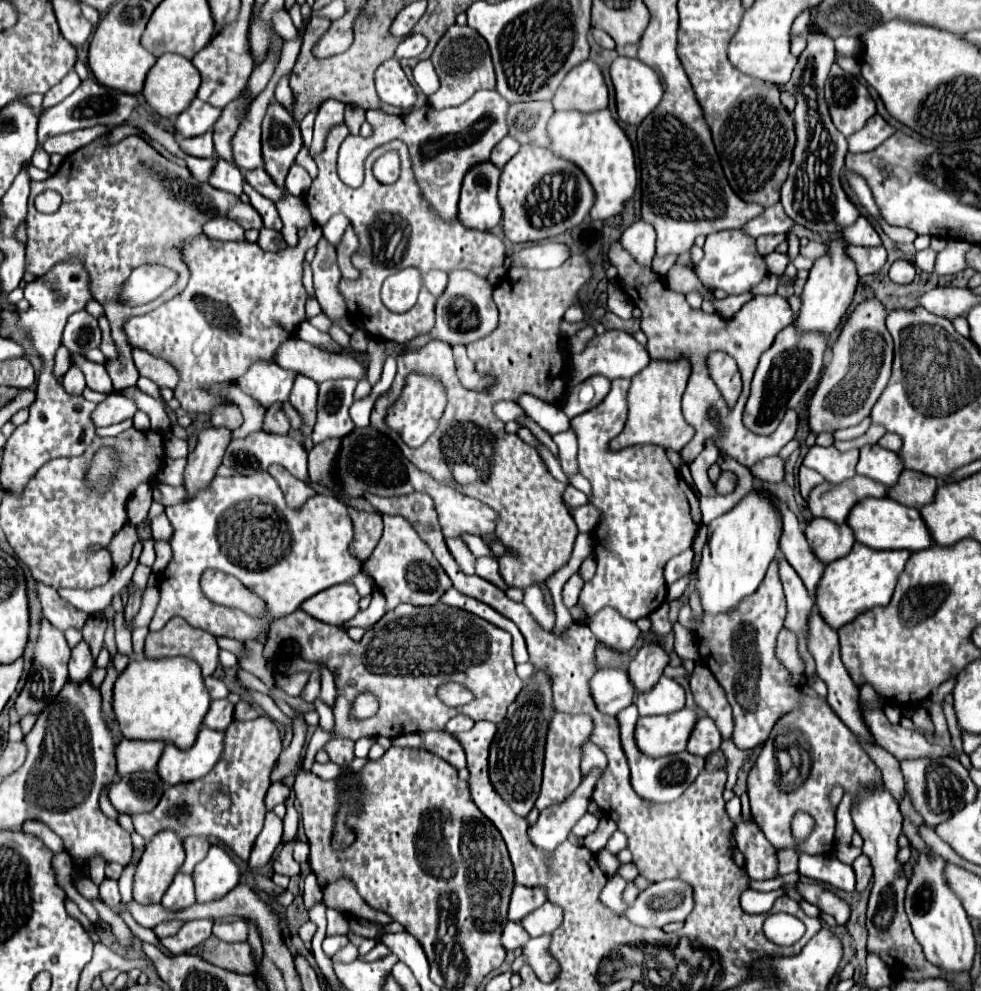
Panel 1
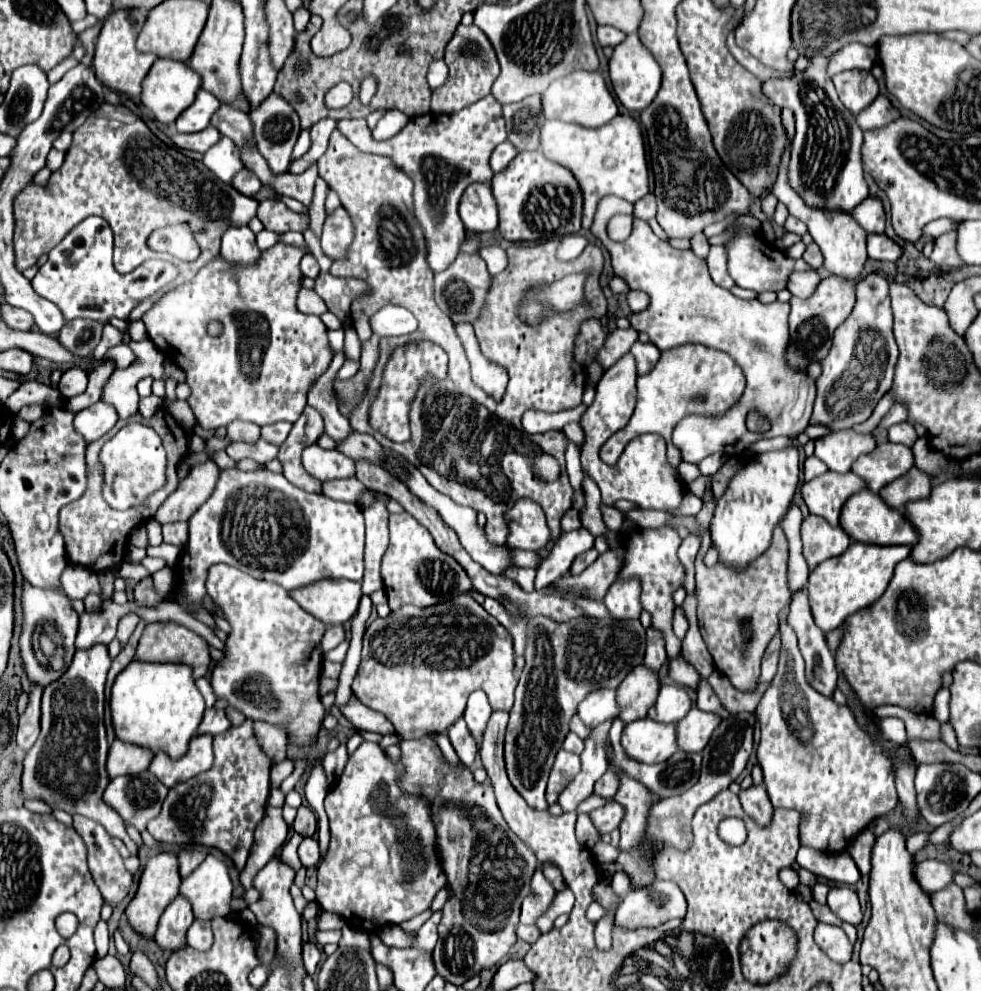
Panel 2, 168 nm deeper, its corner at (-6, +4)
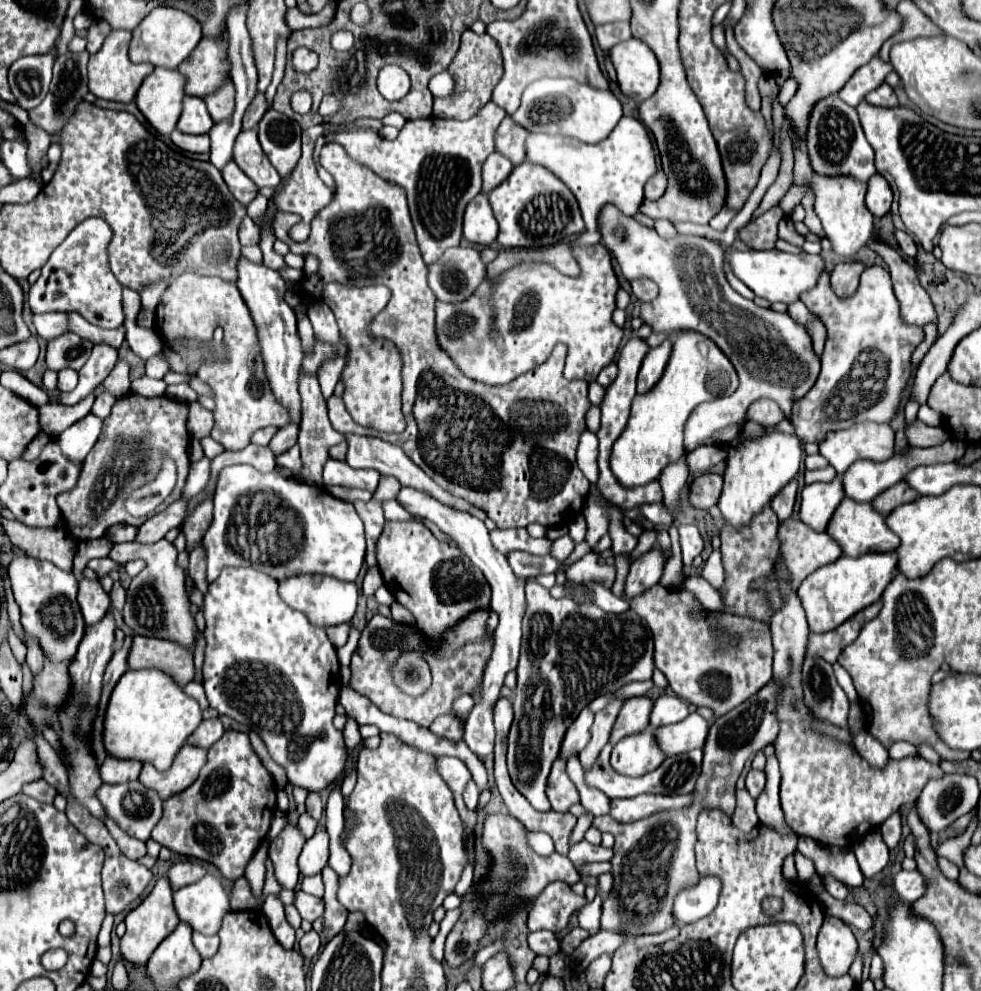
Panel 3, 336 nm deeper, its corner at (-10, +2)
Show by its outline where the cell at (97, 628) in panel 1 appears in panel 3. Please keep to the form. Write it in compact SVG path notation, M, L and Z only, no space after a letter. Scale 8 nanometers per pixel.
M108 612L106 620L102 620L102 624L94 624L94 628L86 628L86 636L82 638L82 644L68 668L70 672L70 680L72 680L72 688L68 692L68 696L64 698L64 702L60 704L58 710L58 734L60 734L60 758L68 770L68 788L70 788L70 796L82 804L84 808L88 808L88 812L92 816L98 816L106 828L110 830L112 838L116 840L116 844L120 846L120 850L130 858L130 860L138 860L146 854L146 846L142 840L136 840L132 836L128 836L102 808L100 800L96 798L96 790L102 786L102 778L98 772L98 762L92 750L92 728L94 728L94 720L96 720L96 712L98 712L98 702L100 702L100 694L102 694L102 678L106 672L106 666L110 662L110 658L114 656L114 618Z

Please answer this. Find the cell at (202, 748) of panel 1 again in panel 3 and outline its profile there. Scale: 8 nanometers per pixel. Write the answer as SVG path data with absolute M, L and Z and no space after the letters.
M184 744L182 752L178 752L178 756L174 758L174 764L168 770L158 772L152 764L144 764L140 780L148 788L154 788L156 792L160 792L164 800L168 800L170 796L186 790L198 778L200 770L206 766L206 760L208 760L206 748Z

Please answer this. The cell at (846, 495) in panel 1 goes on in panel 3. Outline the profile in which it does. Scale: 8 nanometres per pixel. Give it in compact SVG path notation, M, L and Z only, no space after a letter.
M836 476L832 482L814 482L804 486L802 504L800 504L800 520L810 524L816 532L826 532L830 518L834 516L838 504L844 498L842 478Z

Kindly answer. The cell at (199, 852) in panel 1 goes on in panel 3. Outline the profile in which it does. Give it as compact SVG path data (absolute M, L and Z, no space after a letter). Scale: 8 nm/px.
M186 860L186 862L176 862L170 868L168 878L170 878L172 888L178 890L182 886L188 886L188 884L198 882L204 874L206 874L206 870L204 870L202 862L198 862L198 860Z

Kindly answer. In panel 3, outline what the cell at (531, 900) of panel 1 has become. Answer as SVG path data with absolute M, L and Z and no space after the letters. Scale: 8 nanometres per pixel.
M555 881L546 886L546 892L538 898L538 904L528 912L528 930L550 930L560 932L566 928L574 910L584 906L584 898L576 896L570 886Z

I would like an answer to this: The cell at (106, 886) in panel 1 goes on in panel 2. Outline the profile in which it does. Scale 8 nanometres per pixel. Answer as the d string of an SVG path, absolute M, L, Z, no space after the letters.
M72 816L72 820L74 830L82 836L88 848L88 866L104 900L116 906L128 896L134 876L126 870L120 852L112 844L112 836L104 830L104 826L82 816Z

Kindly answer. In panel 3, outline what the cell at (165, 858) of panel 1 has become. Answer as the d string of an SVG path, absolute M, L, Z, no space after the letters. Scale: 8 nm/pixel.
M162 876L156 880L152 892L142 900L142 904L128 912L126 916L126 934L120 940L122 956L134 964L146 964L152 952L158 948L158 944L178 926L180 918L174 908L174 890L168 880L168 876Z

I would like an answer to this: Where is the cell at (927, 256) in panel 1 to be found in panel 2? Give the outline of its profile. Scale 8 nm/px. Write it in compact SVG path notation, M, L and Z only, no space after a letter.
M956 230L938 236L934 240L934 252L932 252L930 260L934 264L938 264L938 266L946 264L948 268L960 268L960 266L964 266L962 258L958 258L958 252L956 252L956 238L958 238Z

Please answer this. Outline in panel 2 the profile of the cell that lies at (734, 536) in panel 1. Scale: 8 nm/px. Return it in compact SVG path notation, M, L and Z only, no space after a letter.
M786 446L776 452L754 456L732 476L724 496L716 502L712 518L712 542L718 548L720 560L734 570L740 570L770 546L772 528L778 526L790 508L798 486L798 474L798 452L794 446Z

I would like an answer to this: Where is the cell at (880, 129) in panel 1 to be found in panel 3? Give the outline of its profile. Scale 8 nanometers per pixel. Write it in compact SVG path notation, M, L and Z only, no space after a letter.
M882 84L874 92L870 92L870 96L866 96L866 102L872 106L880 106L880 108L896 108L898 106L898 98L888 84Z

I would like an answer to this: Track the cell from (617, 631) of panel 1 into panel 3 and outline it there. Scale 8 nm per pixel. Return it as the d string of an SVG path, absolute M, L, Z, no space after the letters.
M648 552L644 556L640 556L636 562L630 564L630 572L624 584L624 596L626 598L636 598L642 592L646 592L648 588L652 588L654 584L658 584L660 576L662 576L662 556L658 556L658 552Z

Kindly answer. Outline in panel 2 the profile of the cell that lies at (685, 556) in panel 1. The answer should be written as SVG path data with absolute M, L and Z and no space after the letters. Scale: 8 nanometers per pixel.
M690 532L690 534L682 540L680 550L678 550L678 558L680 558L680 562L682 562L684 568L686 568L686 582L684 582L684 588L686 588L688 592L692 592L694 586L696 586L696 584L694 584L694 560L696 560L696 556L698 556L700 542L702 542L700 534Z

